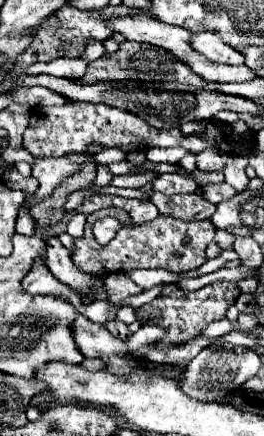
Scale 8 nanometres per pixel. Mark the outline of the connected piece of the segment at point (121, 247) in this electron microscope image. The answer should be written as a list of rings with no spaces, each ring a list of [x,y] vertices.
[[[111,207],[111,217],[121,221],[117,235],[107,245],[99,245],[93,237],[93,223],[99,213],[87,217],[83,237],[75,239],[73,263],[83,271],[95,277],[107,277],[111,273],[123,273],[133,269],[165,269],[171,273],[187,273],[201,267],[207,261],[205,249],[213,241],[215,227],[209,219],[205,221],[181,221],[169,215],[159,215],[157,219],[141,225],[129,223],[131,217],[127,211]]]

